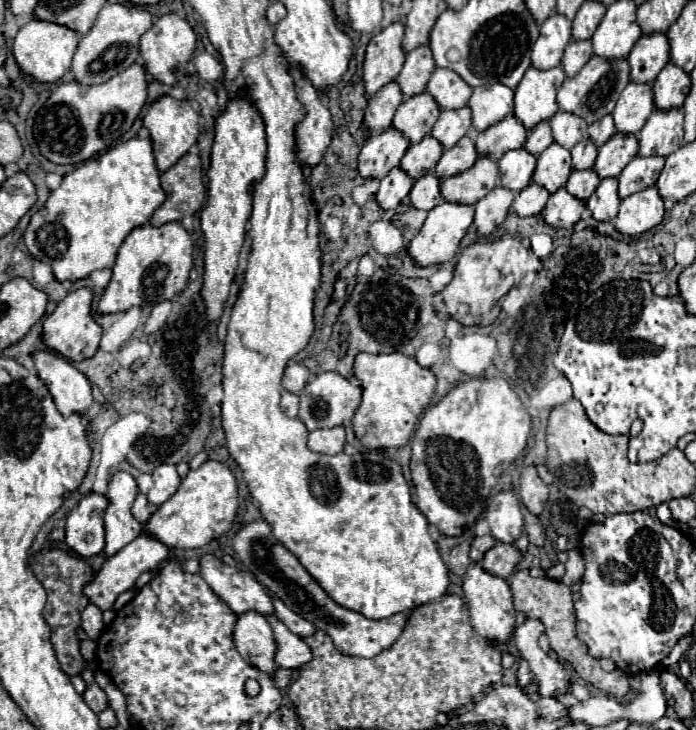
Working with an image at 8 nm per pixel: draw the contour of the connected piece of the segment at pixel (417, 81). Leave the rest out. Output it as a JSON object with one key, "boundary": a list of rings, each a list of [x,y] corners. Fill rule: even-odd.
{"boundary":[[[420,46],[406,54],[404,68],[400,70],[396,82],[402,90],[402,96],[410,98],[414,94],[422,94],[426,90],[426,82],[430,80],[430,74],[434,72],[436,64],[430,52],[430,46]]]}

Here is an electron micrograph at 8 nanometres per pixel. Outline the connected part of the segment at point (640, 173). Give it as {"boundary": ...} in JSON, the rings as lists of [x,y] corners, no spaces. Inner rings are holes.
{"boundary":[[[636,156],[618,176],[618,184],[620,184],[618,196],[626,198],[654,186],[658,174],[662,172],[662,166],[664,166],[664,158],[660,156],[650,156],[650,158]]]}

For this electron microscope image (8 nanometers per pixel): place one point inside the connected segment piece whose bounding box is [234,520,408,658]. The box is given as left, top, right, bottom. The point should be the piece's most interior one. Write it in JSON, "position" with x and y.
{"position":[278,570]}

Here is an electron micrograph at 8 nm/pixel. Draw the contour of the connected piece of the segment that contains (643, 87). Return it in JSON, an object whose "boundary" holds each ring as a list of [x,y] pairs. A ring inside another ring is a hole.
{"boundary":[[[628,84],[612,112],[618,134],[636,136],[648,116],[654,112],[654,94],[650,84]]]}

